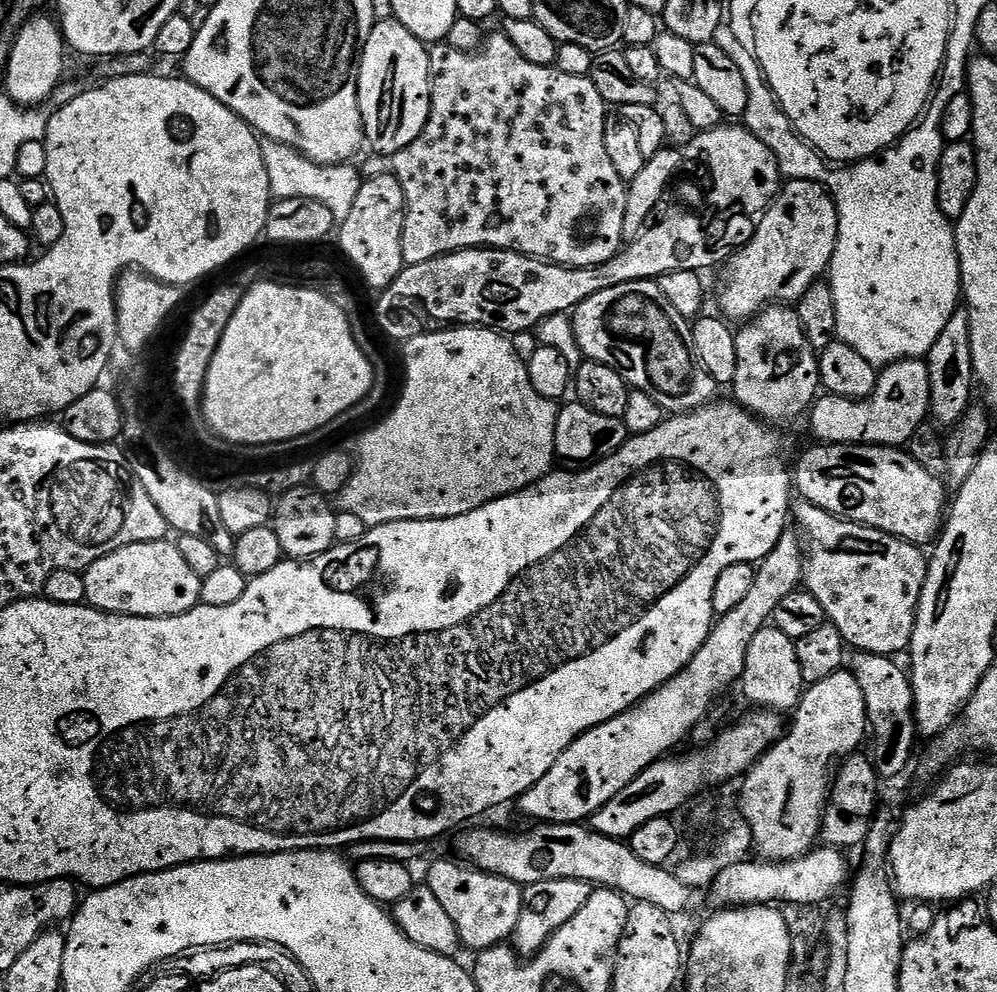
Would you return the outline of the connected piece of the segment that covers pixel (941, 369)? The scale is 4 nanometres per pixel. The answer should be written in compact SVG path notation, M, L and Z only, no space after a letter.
M957 307L950 322L946 322L942 334L938 334L938 342L934 342L934 346L927 354L926 363L930 374L931 419L940 426L956 424L958 418L962 418L962 414L974 400L972 397L974 373L972 371L972 351L970 350L970 318L967 307Z

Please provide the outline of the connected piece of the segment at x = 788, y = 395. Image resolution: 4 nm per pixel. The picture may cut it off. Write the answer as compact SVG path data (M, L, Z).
M769 306L741 328L736 332L738 371L730 386L735 403L772 426L796 420L803 412L805 415L822 385L817 353L802 330L798 314L788 306Z

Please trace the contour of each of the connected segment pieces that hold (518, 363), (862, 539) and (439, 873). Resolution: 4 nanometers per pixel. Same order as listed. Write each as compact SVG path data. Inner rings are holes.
M444 326L439 330L424 332L420 336L410 338L403 345L404 348L404 393L400 396L400 401L396 404L396 409L381 422L377 428L372 428L360 440L360 457L357 455L354 460L352 476L346 482L346 486L342 489L338 497L338 504L343 511L355 514L357 518L362 518L362 522L367 524L369 528L377 528L386 522L406 522L407 520L445 520L446 518L458 518L462 514L470 514L470 510L478 510L478 506L486 506L486 502L497 500L503 496L514 494L518 490L522 490L531 484L537 484L543 476L547 476L553 471L554 465L557 463L556 447L554 446L554 430L556 429L556 414L558 411L557 401L542 398L542 394L538 394L538 390L534 390L534 382L530 382L530 374L528 373L528 365L525 357L516 353L516 348L511 344L509 337L505 333L497 332L495 328L469 328L467 326Z
M801 499L799 503L794 508L794 524L804 554L802 584L818 598L825 621L833 624L845 645L856 652L895 657L896 652L903 648L905 651L912 642L918 602L928 573L925 549L877 528L837 520L808 500Z
M453 860L434 861L428 868L426 887L434 894L434 898L438 898L438 902L442 902L446 914L454 918L461 945L465 949L473 948L473 953L479 954L487 948L511 941L522 914L524 893L521 885L489 872L479 872L467 863Z

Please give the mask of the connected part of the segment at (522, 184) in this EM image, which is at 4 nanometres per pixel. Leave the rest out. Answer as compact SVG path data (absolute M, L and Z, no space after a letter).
M496 30L493 36L491 33L477 52L454 50L446 42L441 42L431 45L428 57L432 71L430 118L422 134L418 134L418 138L414 138L410 146L398 150L391 157L392 172L404 191L402 254L405 265L430 262L439 256L461 252L467 248L503 248L521 252L524 256L533 256L536 260L546 260L549 264L563 264L566 268L593 268L610 262L610 258L617 256L626 240L624 219L628 190L626 181L620 177L618 170L614 170L610 154L606 154L606 105L602 94L598 94L598 86L594 86L592 77L562 74L558 67L534 66L534 62L526 62L518 46L514 46L514 42L510 42L510 38L500 30Z

